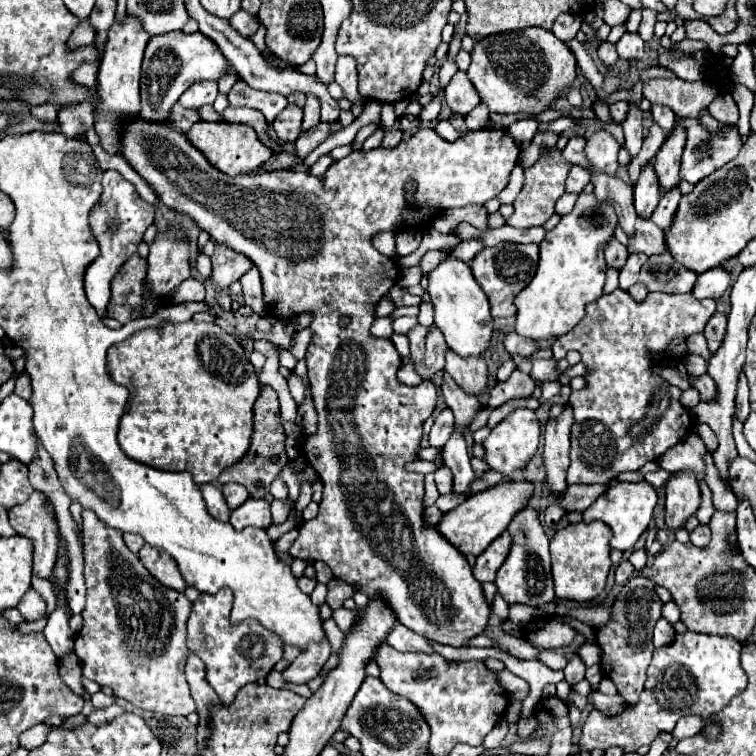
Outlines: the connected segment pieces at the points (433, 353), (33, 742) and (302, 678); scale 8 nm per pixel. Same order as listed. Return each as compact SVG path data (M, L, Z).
M432 326L432 330L426 336L426 356L424 356L424 362L416 366L416 372L420 372L420 376L424 380L432 378L432 374L436 370L444 368L446 352L448 352L448 344L444 344L442 332L436 326Z
M38 724L36 728L30 728L28 732L24 732L20 736L20 746L26 748L26 750L34 750L34 748L40 748L40 744L44 744L48 732L52 730L54 726L48 726L48 724Z
M328 640L320 642L320 644L308 644L306 650L302 650L296 660L282 670L282 678L290 684L308 684L318 672L320 668L326 664L328 656L330 656L330 644Z

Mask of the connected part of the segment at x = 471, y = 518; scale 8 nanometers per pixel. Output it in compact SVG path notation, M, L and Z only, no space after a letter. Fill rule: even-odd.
M520 480L520 482L502 482L496 484L488 490L482 490L478 494L472 494L470 498L466 498L460 506L456 506L454 510L446 512L442 522L438 524L440 534L450 540L460 552L464 554L474 554L478 556L480 552L484 552L484 548L498 538L510 524L512 516L516 512L520 512L528 500L534 496L534 484L528 480Z

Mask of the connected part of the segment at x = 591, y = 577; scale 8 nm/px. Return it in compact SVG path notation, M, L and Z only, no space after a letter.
M604 522L568 524L554 534L554 538L550 540L550 556L554 590L558 598L586 602L596 598L604 590L610 570L610 538L612 530Z

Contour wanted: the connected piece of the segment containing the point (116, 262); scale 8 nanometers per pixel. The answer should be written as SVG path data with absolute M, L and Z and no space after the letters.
M106 170L102 186L104 192L90 216L90 228L92 236L96 236L96 242L100 244L100 256L92 264L88 264L84 272L86 296L98 312L98 316L106 316L106 306L110 300L110 282L114 274L138 250L138 244L142 242L142 234L146 232L146 228L154 224L154 208L140 198L136 188L126 178L122 178L120 172Z

